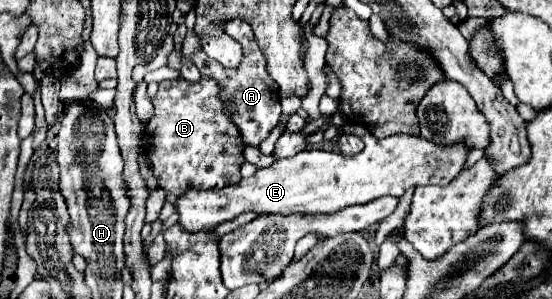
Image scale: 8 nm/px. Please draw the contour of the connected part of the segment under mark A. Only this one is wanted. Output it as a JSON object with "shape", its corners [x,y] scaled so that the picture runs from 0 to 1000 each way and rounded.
{"shape":[[[418,64],[411,84],[408,84],[408,110],[415,124],[422,124],[426,137],[433,137],[440,151],[440,197],[437,197],[437,217],[426,224],[426,231],[411,231],[404,224],[400,211],[393,211],[389,197],[379,197],[368,164],[353,171],[346,184],[350,211],[357,217],[357,231],[364,237],[368,258],[386,258],[397,271],[400,298],[404,298],[404,324],[415,331],[415,371],[418,371],[418,391],[422,405],[429,411],[429,425],[437,431],[440,445],[440,472],[447,485],[458,485],[458,492],[469,492],[469,478],[476,465],[484,465],[484,452],[495,438],[495,425],[502,418],[505,405],[505,385],[509,385],[509,344],[505,344],[505,324],[502,324],[502,298],[498,298],[498,271],[487,264],[487,244],[484,244],[484,204],[480,204],[480,184],[473,177],[469,151],[462,144],[462,124],[458,124],[458,104],[455,104],[455,84],[437,70],[437,64]]]}

